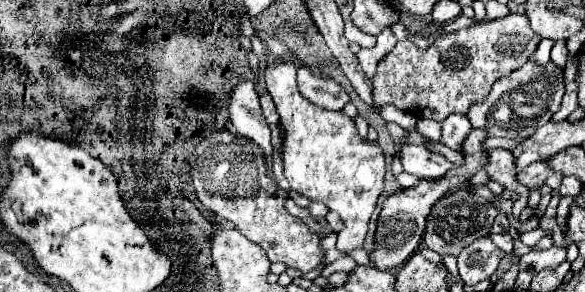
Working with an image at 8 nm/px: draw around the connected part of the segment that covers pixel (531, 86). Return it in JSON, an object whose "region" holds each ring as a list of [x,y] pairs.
{"region":[[[528,61],[520,69],[516,69],[510,77],[498,79],[488,93],[484,103],[472,105],[468,119],[472,127],[488,129],[492,137],[530,137],[534,129],[546,125],[552,115],[560,109],[562,97],[564,97],[564,69],[554,65],[552,61],[548,65],[538,65],[534,61]]]}

